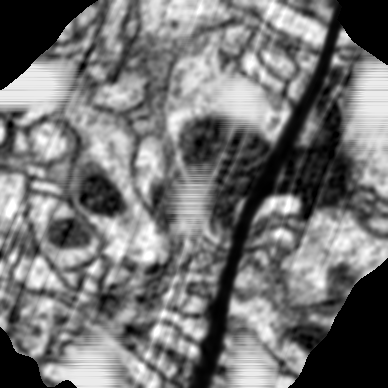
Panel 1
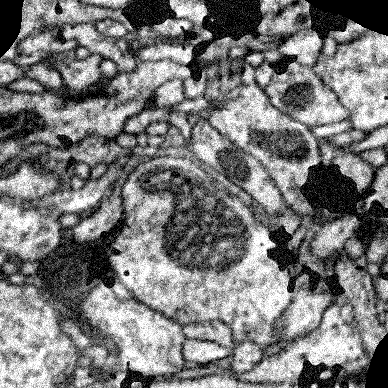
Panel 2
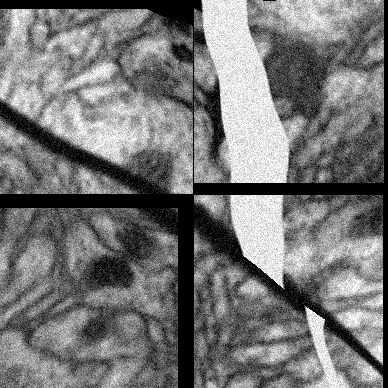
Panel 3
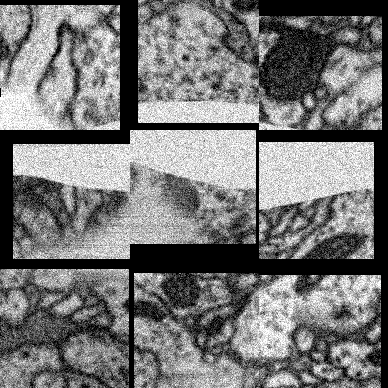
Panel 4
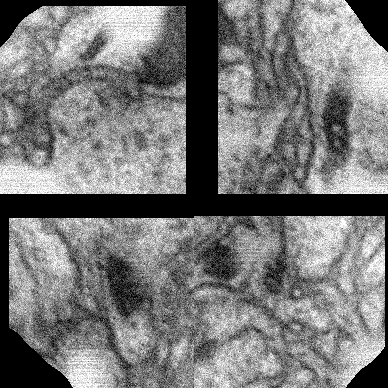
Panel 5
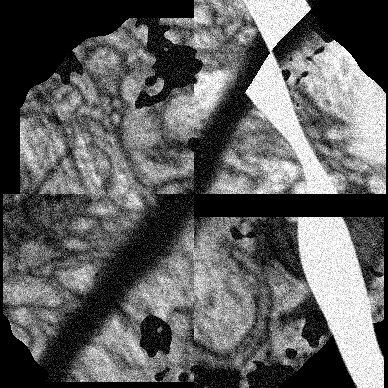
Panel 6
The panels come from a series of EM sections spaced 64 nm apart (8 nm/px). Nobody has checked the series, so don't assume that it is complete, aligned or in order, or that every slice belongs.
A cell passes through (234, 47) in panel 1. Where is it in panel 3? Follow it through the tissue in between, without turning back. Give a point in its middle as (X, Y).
(55, 78)

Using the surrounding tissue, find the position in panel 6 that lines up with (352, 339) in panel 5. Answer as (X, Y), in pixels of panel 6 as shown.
(120, 53)

